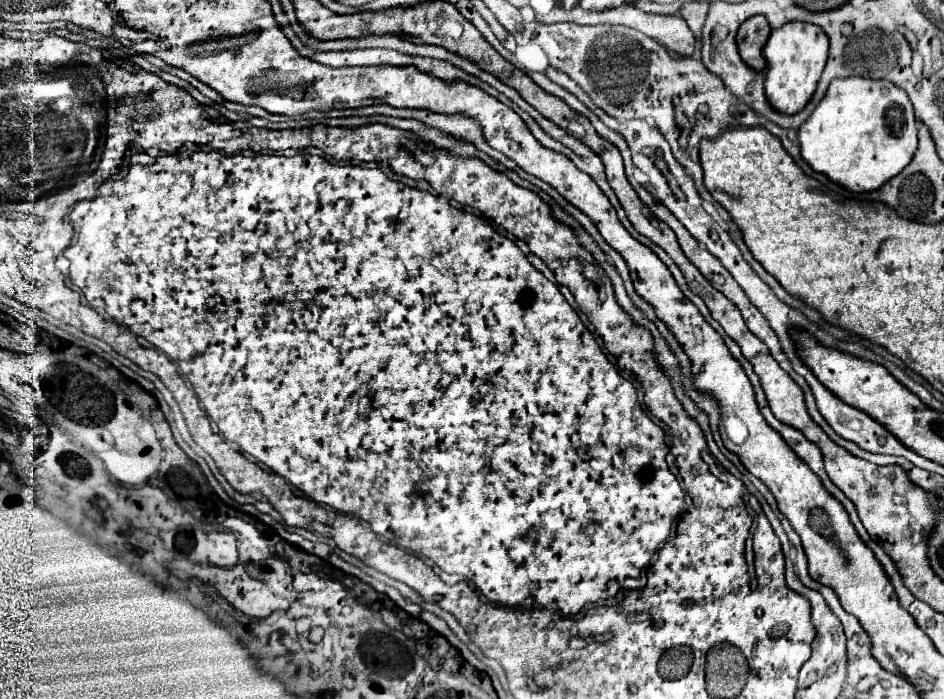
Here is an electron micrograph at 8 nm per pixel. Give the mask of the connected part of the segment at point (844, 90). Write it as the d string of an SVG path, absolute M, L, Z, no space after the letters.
M864 77L834 79L808 121L800 127L804 161L852 193L876 191L912 161L918 127L908 95L890 81Z

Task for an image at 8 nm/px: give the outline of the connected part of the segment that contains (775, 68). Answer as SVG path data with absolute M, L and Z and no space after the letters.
M800 21L786 23L780 29L772 31L768 43L762 49L762 55L766 59L764 89L766 89L768 103L778 113L786 113L786 115L794 115L802 111L806 103L812 99L812 93L816 91L816 85L820 81L820 75L828 59L826 33L812 23L800 23Z

